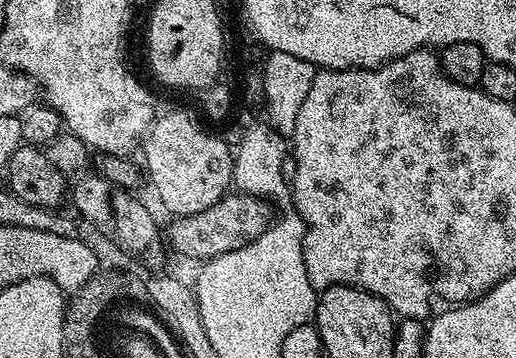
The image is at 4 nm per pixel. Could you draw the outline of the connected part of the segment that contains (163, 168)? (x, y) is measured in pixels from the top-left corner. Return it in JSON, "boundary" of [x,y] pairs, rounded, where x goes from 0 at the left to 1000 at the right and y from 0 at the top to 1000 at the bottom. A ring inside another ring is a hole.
{"boundary":[[[349,304],[312,313],[304,324],[275,397],[275,427],[277,416],[285,503],[295,503],[304,556],[335,609],[384,601],[384,589],[415,578],[415,567],[430,559],[452,514],[453,427],[446,405],[442,416],[430,385],[401,372],[368,318]]]}

